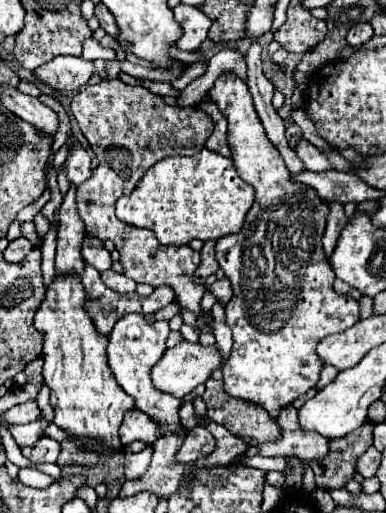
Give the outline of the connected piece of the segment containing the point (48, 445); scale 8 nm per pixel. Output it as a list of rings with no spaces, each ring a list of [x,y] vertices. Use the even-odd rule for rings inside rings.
[[[43,436],[43,438],[39,438],[39,442],[35,446],[23,448],[23,454],[31,462],[55,462],[59,456],[59,450],[61,450],[61,444],[57,440]]]

